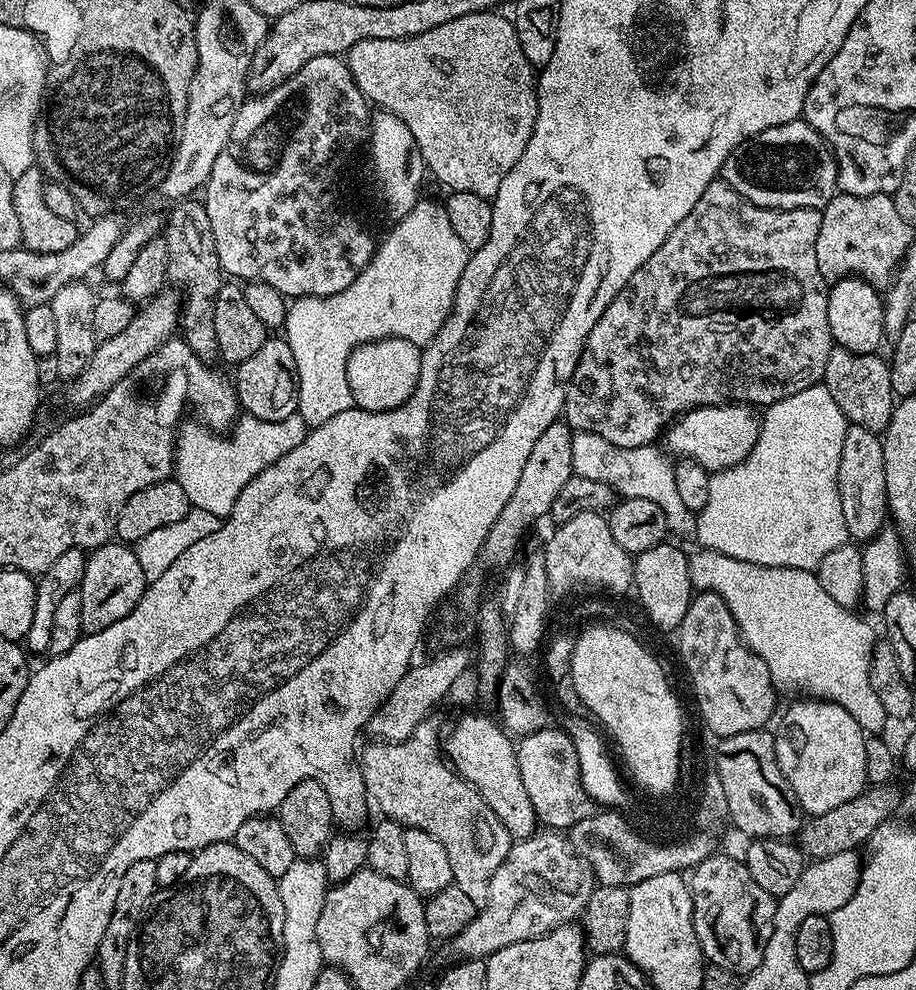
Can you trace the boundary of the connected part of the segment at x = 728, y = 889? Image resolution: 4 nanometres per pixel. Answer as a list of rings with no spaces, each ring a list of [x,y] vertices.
[[[717,854],[706,858],[697,868],[691,869],[690,887],[692,889],[692,921],[698,934],[698,942],[704,951],[705,961],[709,965],[724,967],[728,971],[747,974],[755,970],[758,962],[762,962],[762,950],[766,950],[766,942],[770,938],[770,930],[774,930],[774,910],[777,897],[766,894],[754,878],[750,878],[750,870],[743,859]]]

